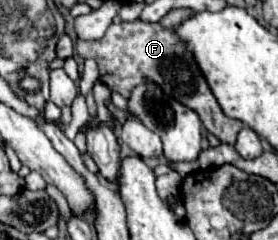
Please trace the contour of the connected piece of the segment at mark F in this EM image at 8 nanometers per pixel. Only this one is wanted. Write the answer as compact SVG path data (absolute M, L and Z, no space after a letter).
M140 18L132 22L120 22L120 24L112 24L106 30L104 38L100 40L94 40L94 42L78 40L76 48L82 58L94 58L98 62L100 82L106 84L112 92L118 92L124 98L128 98L132 94L132 88L136 88L136 84L150 80L156 86L160 86L168 96L182 102L186 108L192 108L200 116L204 128L210 134L214 134L220 142L226 142L226 144L236 142L236 136L244 124L240 120L224 116L192 52L178 38L174 26L164 28L160 22L148 24Z

